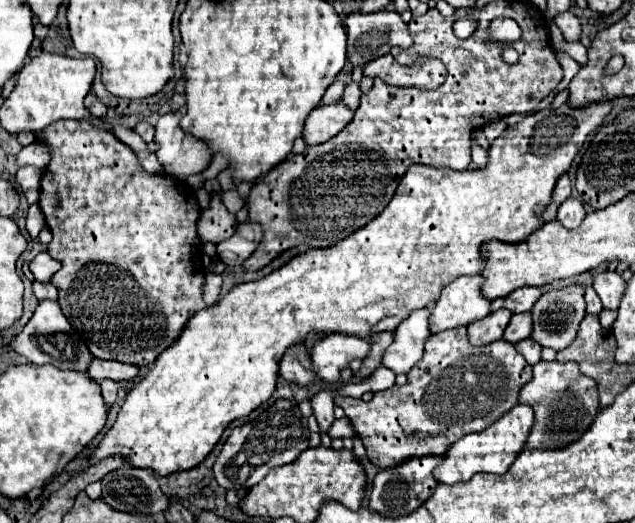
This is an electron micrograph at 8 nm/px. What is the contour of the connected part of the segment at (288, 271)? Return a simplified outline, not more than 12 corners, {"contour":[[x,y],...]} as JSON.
{"contour":[[544,109],[488,167],[198,311],[90,455],[198,467],[314,331],[394,331],[518,243],[610,113]]}

